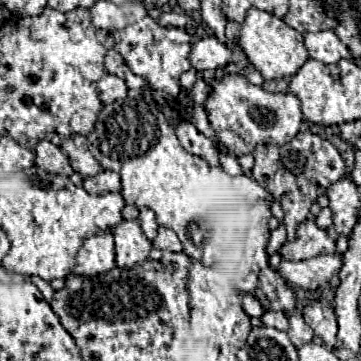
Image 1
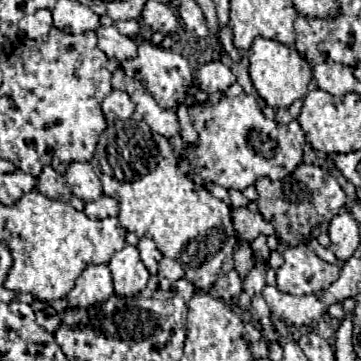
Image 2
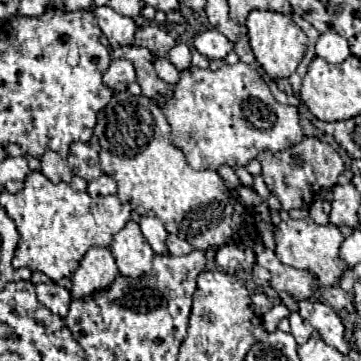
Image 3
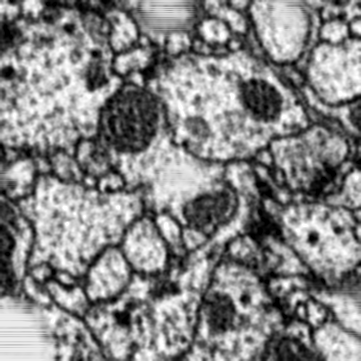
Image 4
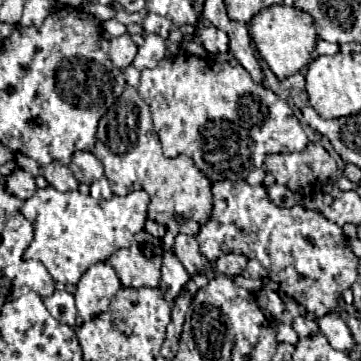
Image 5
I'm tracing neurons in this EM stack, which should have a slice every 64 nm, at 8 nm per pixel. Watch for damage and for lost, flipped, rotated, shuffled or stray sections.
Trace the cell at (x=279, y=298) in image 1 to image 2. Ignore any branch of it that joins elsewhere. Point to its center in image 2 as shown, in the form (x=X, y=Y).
(x=260, y=311)

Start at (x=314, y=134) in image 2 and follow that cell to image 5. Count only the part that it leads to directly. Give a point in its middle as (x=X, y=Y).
(x=337, y=85)

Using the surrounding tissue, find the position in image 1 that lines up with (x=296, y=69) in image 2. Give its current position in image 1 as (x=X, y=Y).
(x=292, y=39)

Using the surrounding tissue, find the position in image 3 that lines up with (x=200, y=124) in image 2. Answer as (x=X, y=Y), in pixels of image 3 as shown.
(x=198, y=97)

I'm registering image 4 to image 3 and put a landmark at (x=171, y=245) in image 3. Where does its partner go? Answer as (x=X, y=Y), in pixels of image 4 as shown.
(x=182, y=236)

